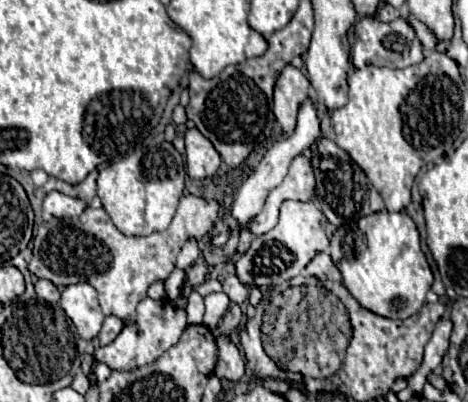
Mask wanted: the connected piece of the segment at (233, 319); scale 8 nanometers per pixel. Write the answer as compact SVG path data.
M234 304L227 311L227 314L225 314L225 318L223 318L221 326L215 330L215 336L219 336L219 334L225 334L226 336L230 337L232 331L239 326L241 318L243 318L241 308L238 304Z

